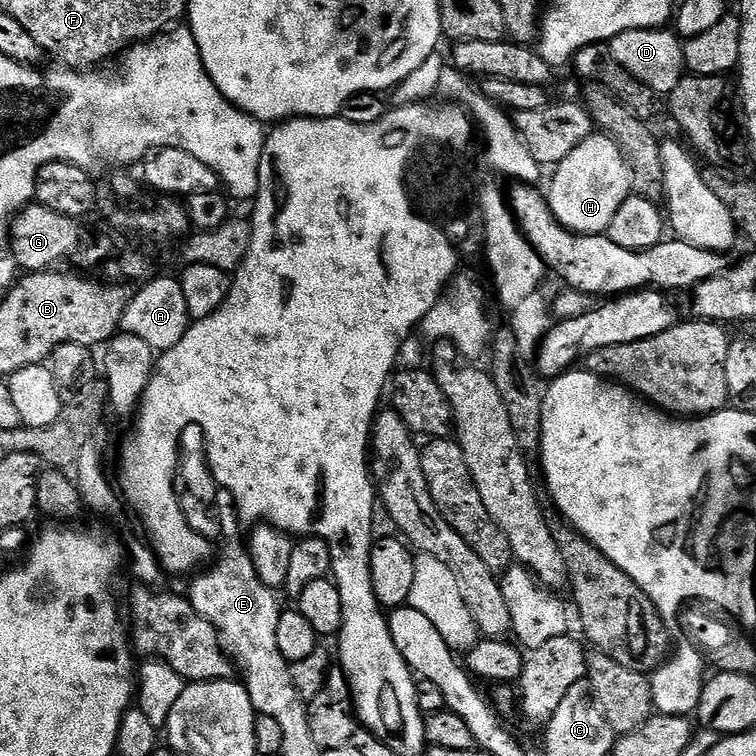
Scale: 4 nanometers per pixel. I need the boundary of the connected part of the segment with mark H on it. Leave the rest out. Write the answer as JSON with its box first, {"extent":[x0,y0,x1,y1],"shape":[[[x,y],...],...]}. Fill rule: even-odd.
{"extent":[546,134,632,236],"shape":[[[593,134],[582,142],[558,165],[555,165],[552,185],[546,188],[546,199],[560,227],[582,236],[607,233],[618,206],[626,202],[632,192],[632,175],[626,162],[609,136]]]}

